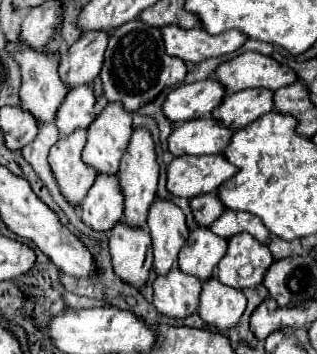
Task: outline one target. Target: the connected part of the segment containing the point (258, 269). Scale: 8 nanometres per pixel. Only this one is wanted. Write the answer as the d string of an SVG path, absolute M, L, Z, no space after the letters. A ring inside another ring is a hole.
M239 233L227 241L227 253L217 267L217 279L235 289L257 287L271 263L273 255L267 245L255 241L249 233Z

